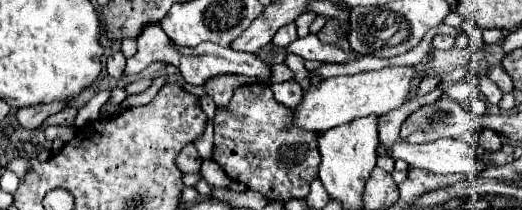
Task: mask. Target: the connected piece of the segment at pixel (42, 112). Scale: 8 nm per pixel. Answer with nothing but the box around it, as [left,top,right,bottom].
[17,103,65,129]

